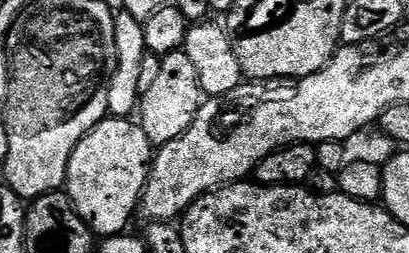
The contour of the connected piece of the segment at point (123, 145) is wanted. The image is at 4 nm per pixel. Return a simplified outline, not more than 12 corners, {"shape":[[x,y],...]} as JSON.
{"shape":[[105,118],[66,191],[97,237],[137,215],[153,159],[139,123]]}

